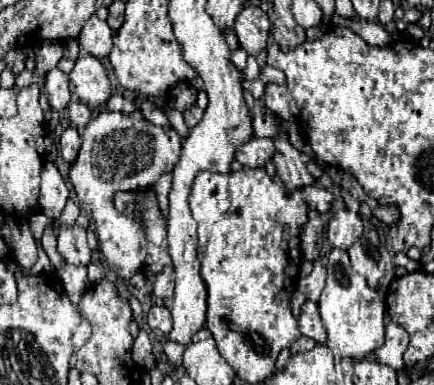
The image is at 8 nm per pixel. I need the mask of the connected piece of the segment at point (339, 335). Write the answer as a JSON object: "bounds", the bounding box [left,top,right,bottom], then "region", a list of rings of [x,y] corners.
{"bounds":[319,249,385,359],"region":[[[333,249],[327,261],[327,283],[319,301],[319,313],[327,329],[327,347],[333,355],[363,359],[385,341],[385,301],[371,289],[357,271],[353,271],[347,251]]]}

